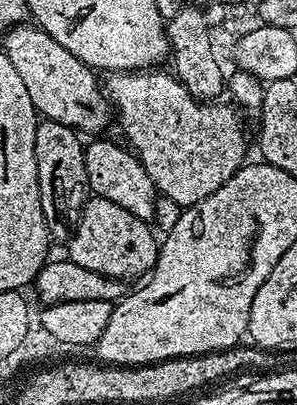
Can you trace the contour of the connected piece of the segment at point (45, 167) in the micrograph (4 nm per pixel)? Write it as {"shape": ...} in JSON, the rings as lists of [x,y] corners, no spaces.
{"shape":[[[42,119],[39,122],[36,129],[36,161],[38,162],[40,209],[44,209],[44,221],[55,240],[62,238],[65,240],[68,229],[78,226],[78,221],[82,217],[82,209],[88,202],[85,152],[86,149],[79,132],[51,119]]]}

